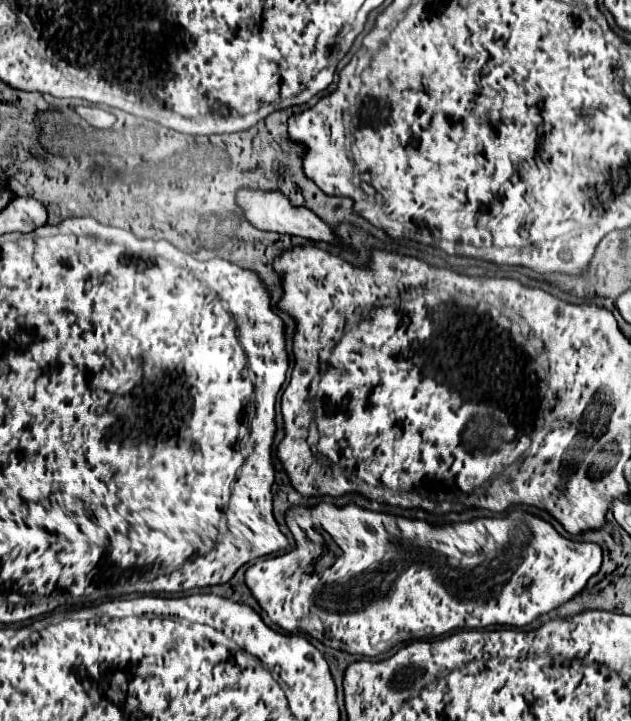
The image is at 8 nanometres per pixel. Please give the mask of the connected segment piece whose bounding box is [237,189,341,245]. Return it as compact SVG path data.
M241 189L237 193L237 203L243 209L247 221L253 223L261 231L277 231L277 233L297 235L297 237L303 237L307 241L325 241L331 245L341 245L339 237L333 233L333 229L321 217L317 217L307 207L293 207L289 203L289 199L283 197L283 193L279 193L279 191L265 193L259 189Z

